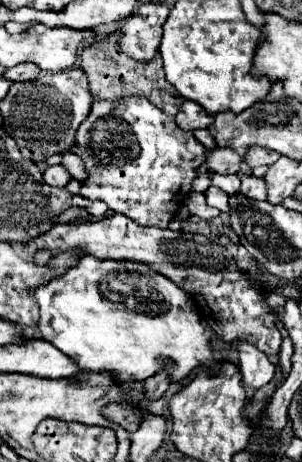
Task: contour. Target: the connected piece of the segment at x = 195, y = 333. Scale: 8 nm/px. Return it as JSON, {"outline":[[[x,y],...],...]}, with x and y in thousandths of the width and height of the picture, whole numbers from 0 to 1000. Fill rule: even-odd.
{"outline":[[[288,550],[262,558],[255,576],[209,602],[169,606],[103,632],[136,667],[129,714],[149,740],[169,740],[189,758],[242,775],[268,801],[361,805],[381,810],[394,827],[474,827],[540,805],[553,784],[586,792],[586,801],[560,801],[560,827],[599,827],[659,792],[679,792],[699,810],[725,801],[725,784],[712,784],[692,753],[699,714],[666,701],[652,658],[613,630],[523,593],[517,626],[546,645],[553,680],[434,680],[434,671],[407,671],[407,662],[368,662],[368,654],[328,636],[321,619],[348,589],[348,567]]]}

